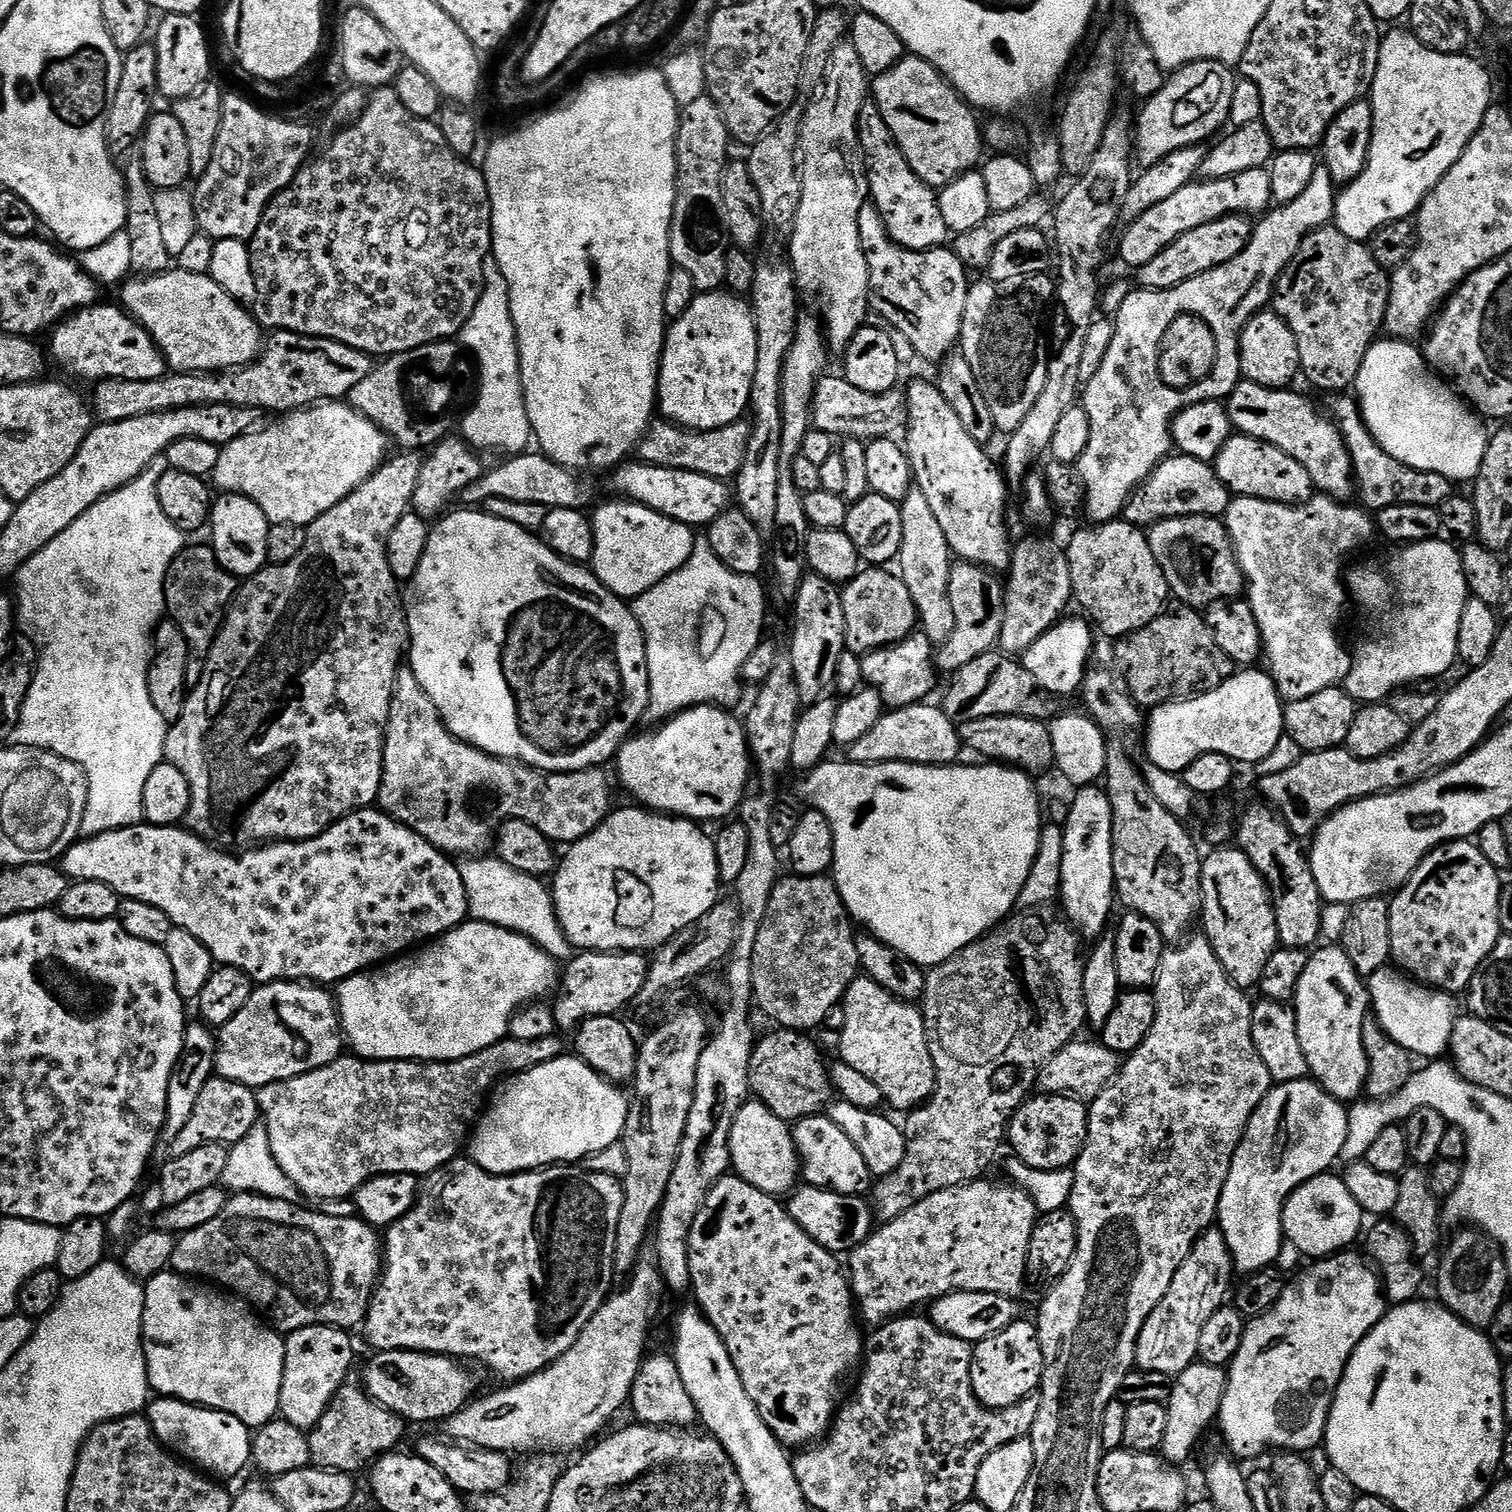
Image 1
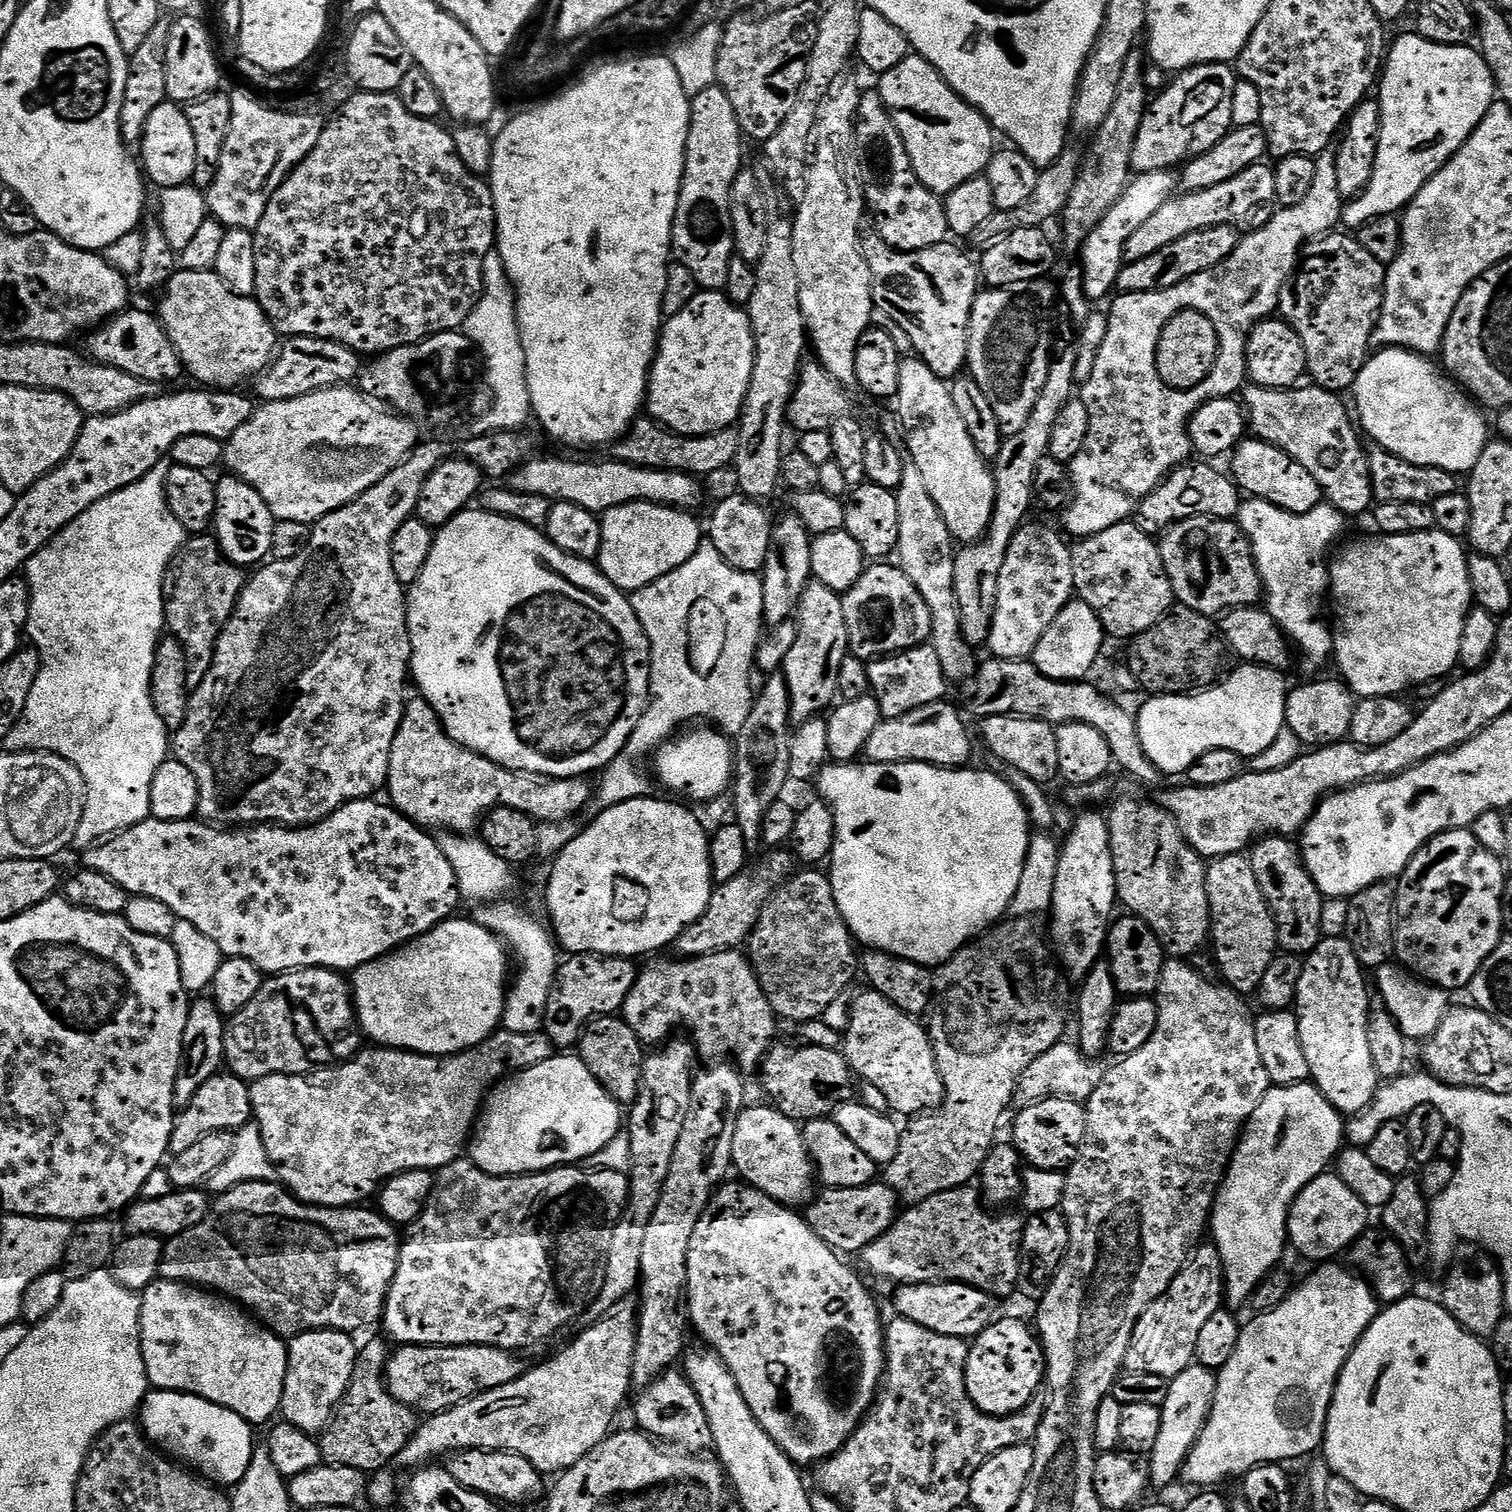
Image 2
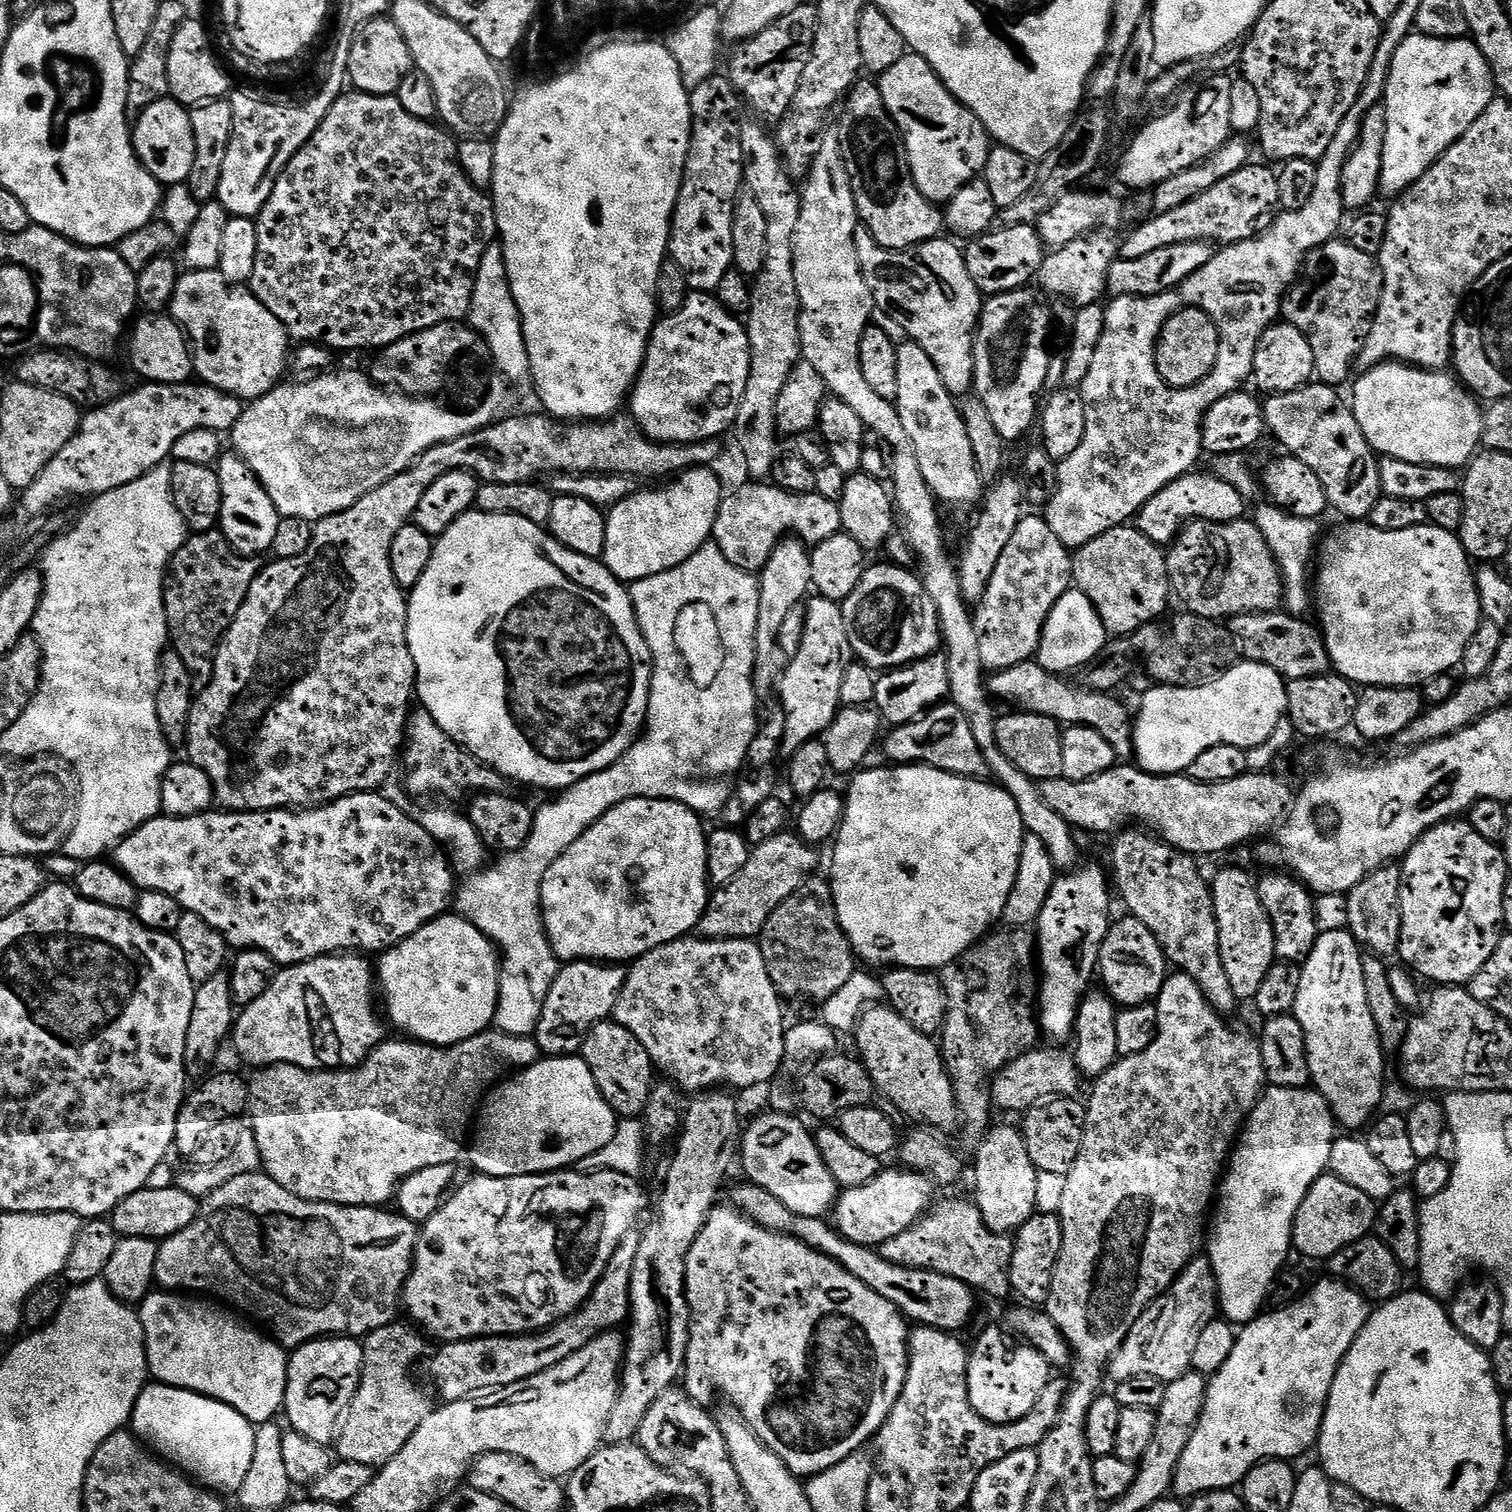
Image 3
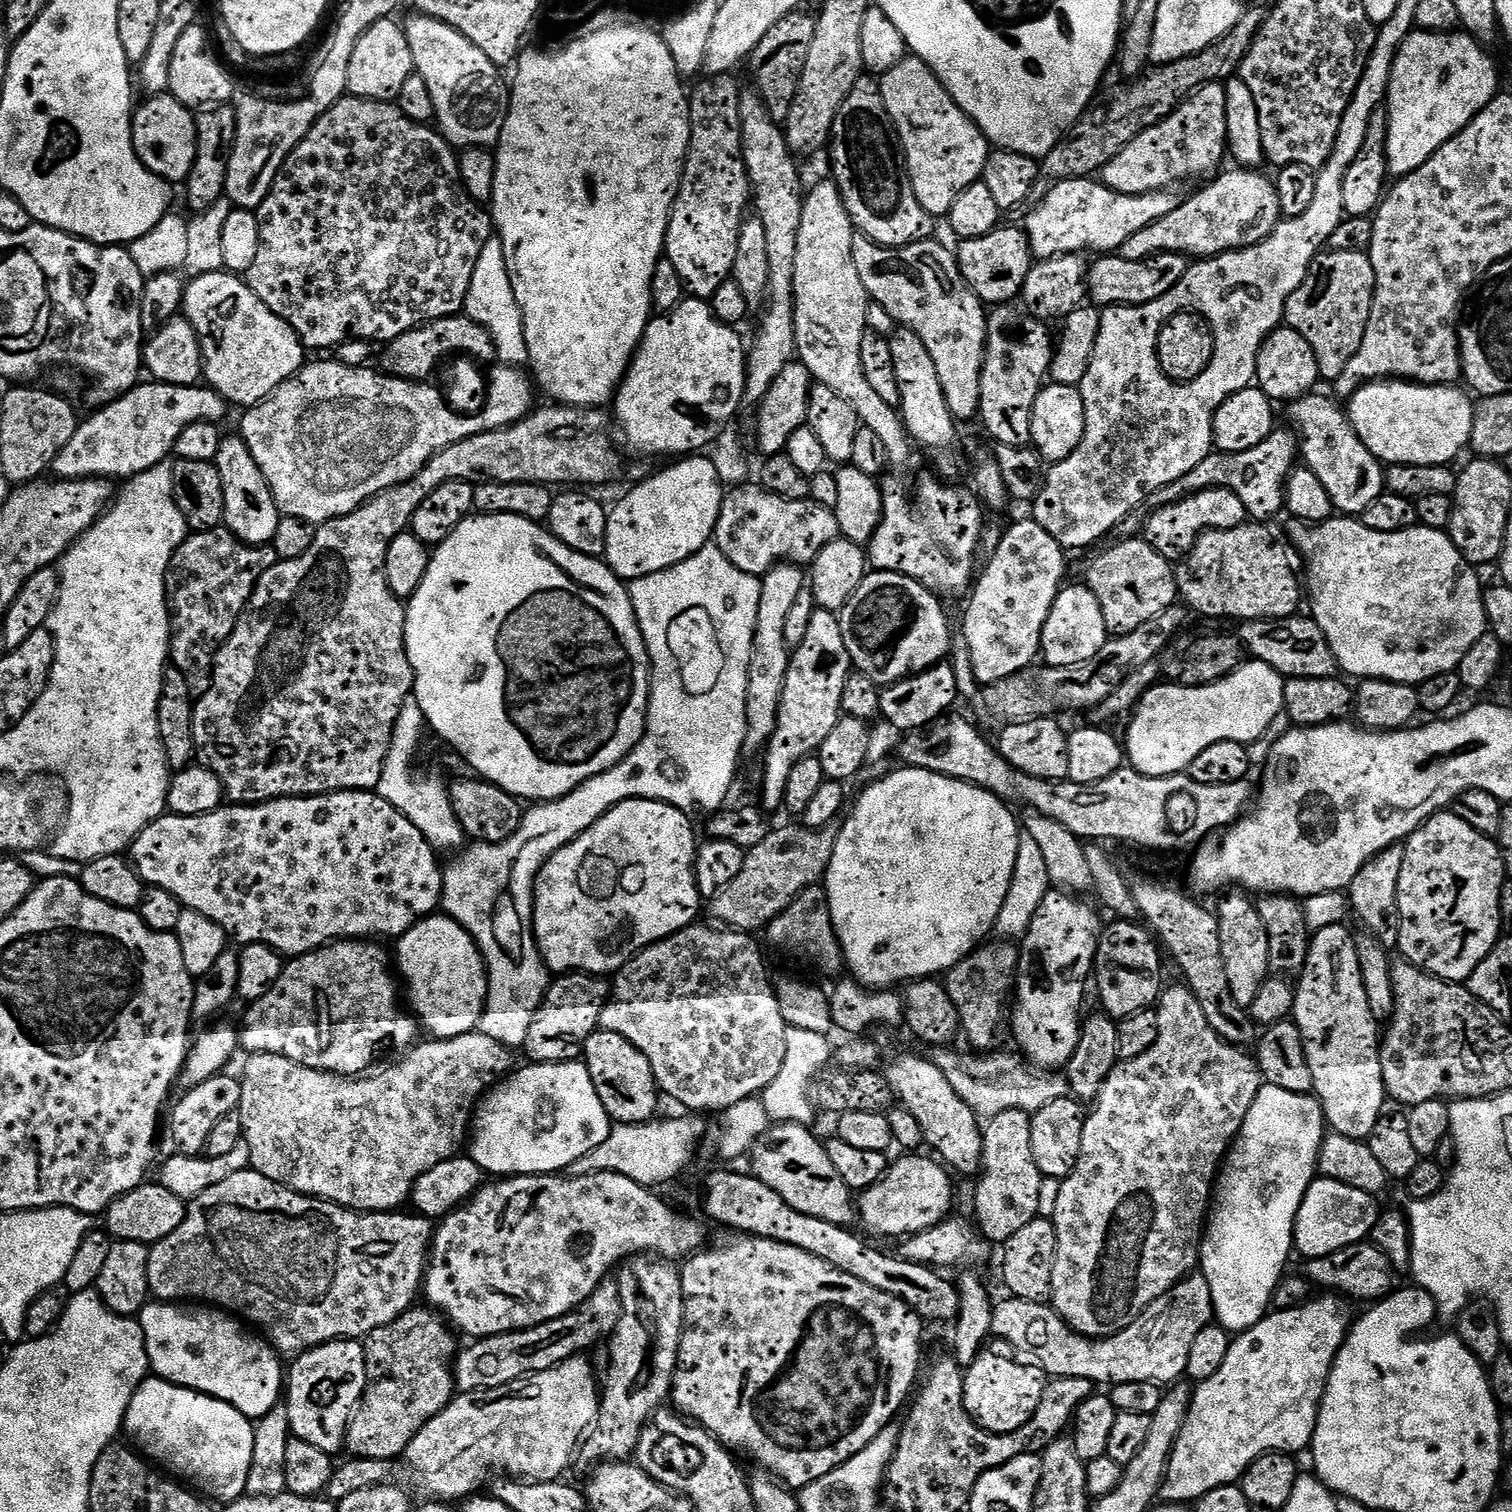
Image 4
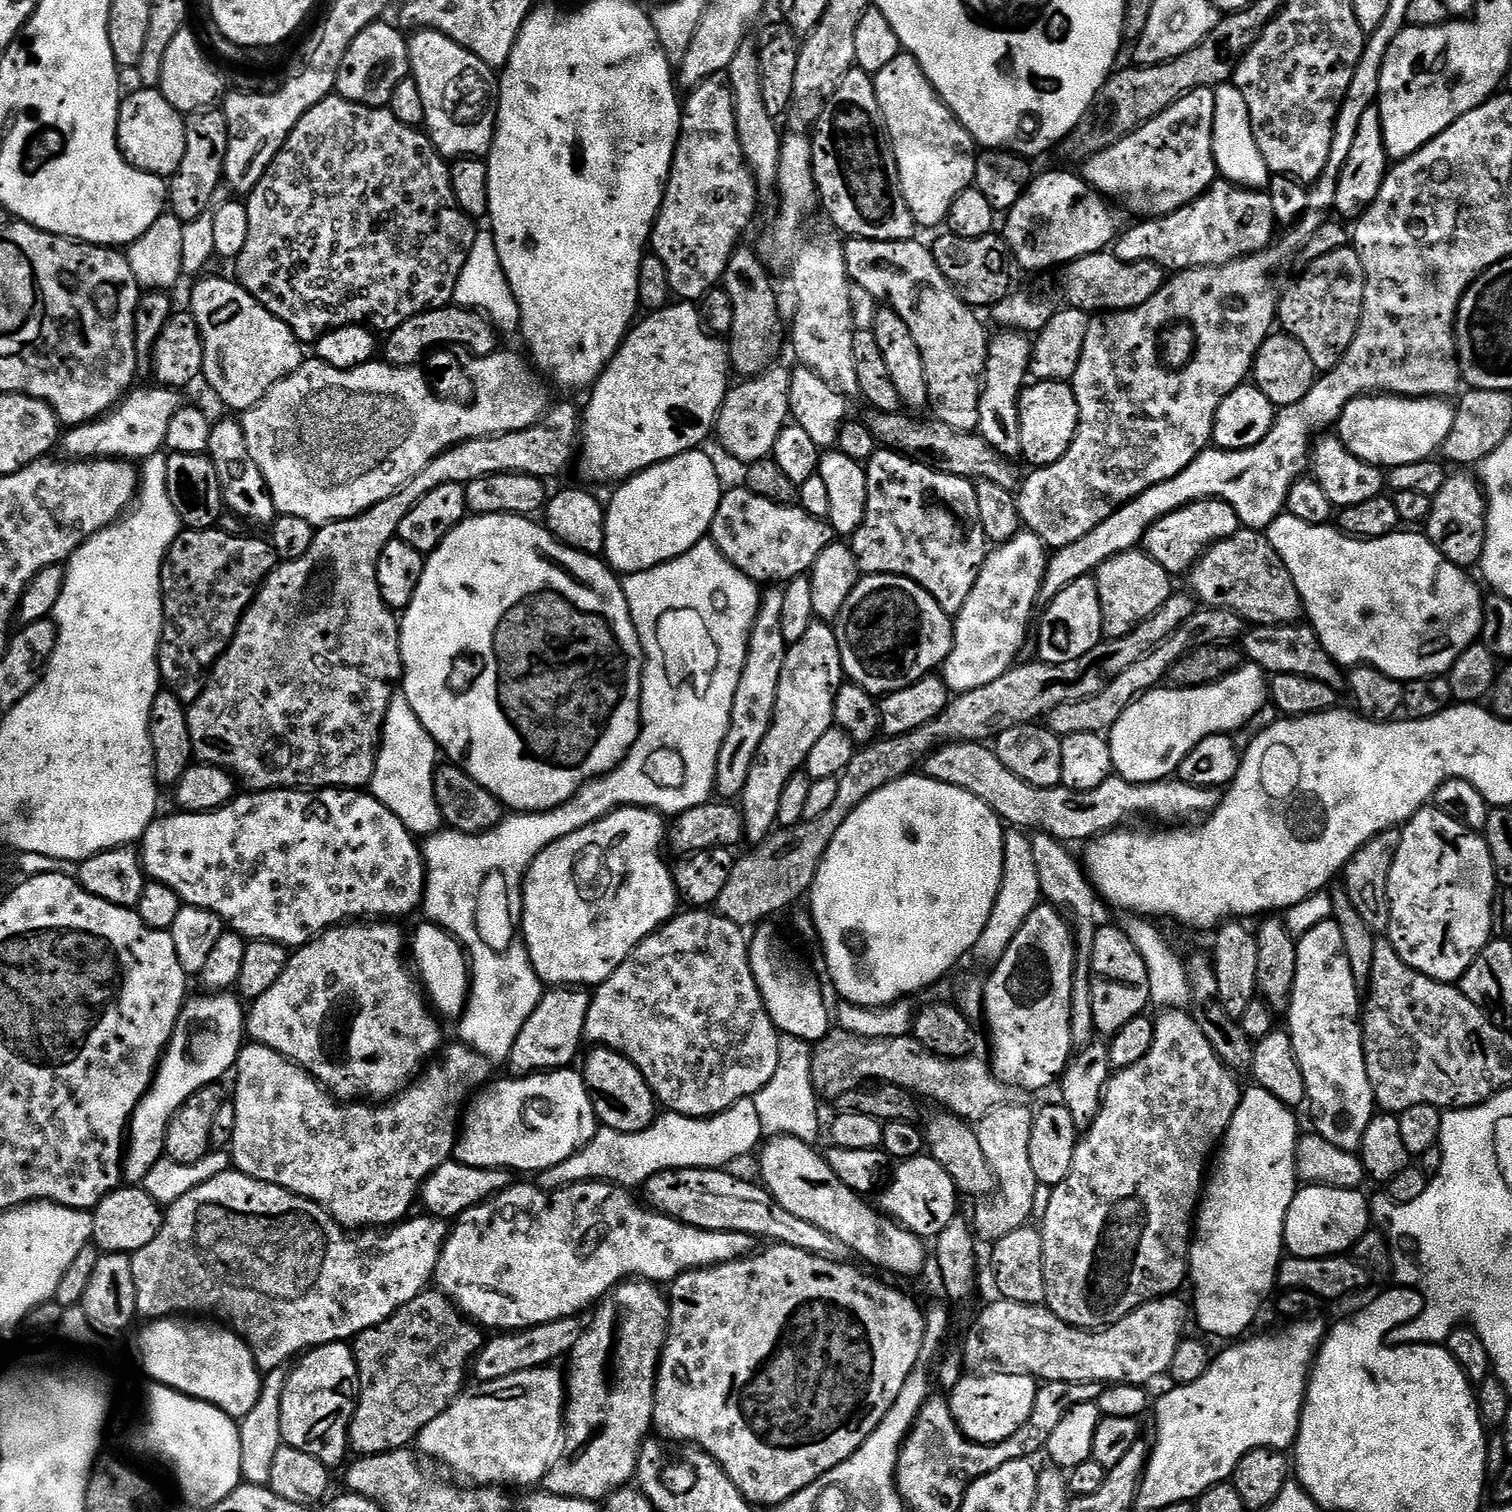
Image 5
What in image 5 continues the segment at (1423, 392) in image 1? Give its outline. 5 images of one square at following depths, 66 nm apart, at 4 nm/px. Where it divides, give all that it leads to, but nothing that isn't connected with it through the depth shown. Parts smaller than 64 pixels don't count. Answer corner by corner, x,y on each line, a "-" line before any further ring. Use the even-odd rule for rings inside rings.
1391,394
1361,396
1359,400
1348,404
1348,409
1342,417
1343,423
1345,425
1348,423
1346,443
1360,459
1383,466
1388,470
1410,462
1433,459
1444,448
1458,427
1457,409
1455,407
1452,409
1448,404
1451,403
1444,398
1409,398

